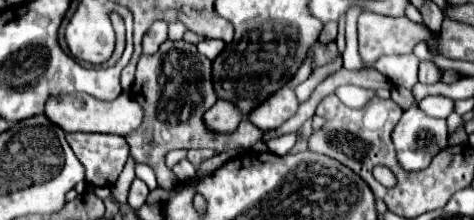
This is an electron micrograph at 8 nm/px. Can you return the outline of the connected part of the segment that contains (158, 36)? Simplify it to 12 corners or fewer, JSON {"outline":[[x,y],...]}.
{"outline":[[154,22],[142,40],[144,54],[166,42],[166,22]]}

